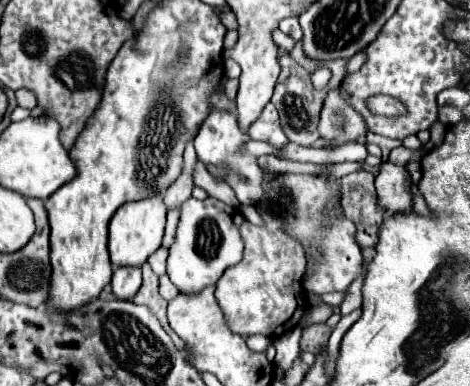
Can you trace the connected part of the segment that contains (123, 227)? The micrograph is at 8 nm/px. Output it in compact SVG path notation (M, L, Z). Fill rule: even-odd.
M152 194L138 202L126 202L122 204L112 220L110 220L110 238L108 238L108 250L110 260L114 266L142 266L152 252L160 248L164 226L166 226L166 204L162 194Z

